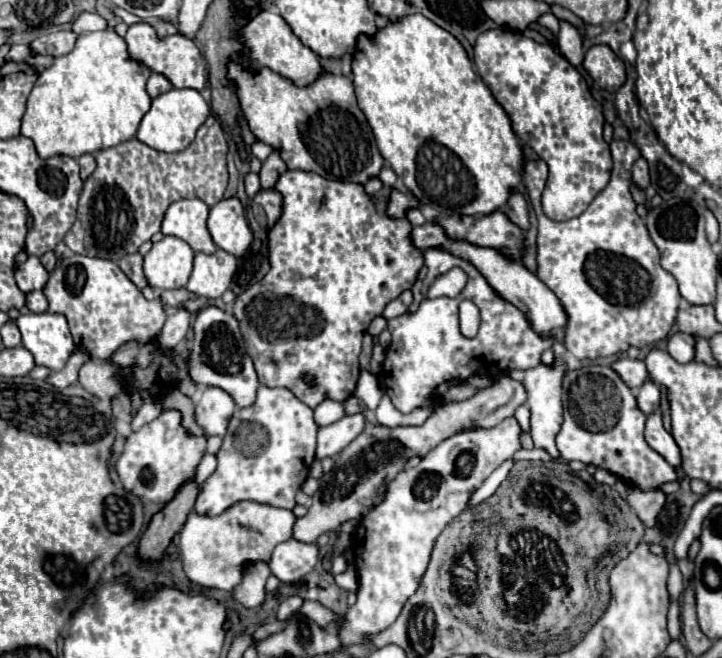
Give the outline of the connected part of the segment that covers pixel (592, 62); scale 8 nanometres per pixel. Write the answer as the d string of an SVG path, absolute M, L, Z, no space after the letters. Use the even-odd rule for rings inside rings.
M593 45L585 55L583 67L609 93L615 93L625 83L625 65L607 45Z

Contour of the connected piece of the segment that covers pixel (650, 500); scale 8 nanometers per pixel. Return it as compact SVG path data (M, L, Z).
M627 485L627 501L645 527L655 527L657 517L665 507L665 495L661 491L651 489L649 493L641 493L641 489L633 489L633 485Z

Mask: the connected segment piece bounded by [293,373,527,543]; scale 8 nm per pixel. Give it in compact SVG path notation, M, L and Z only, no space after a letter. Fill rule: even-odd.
M503 373L499 379L493 381L493 385L479 389L473 397L465 401L451 401L441 403L433 409L433 413L427 417L427 421L421 427L381 427L367 421L367 427L363 433L359 433L347 447L341 451L335 459L335 467L331 473L321 473L321 489L313 495L313 503L305 517L297 519L293 527L293 537L297 541L315 543L321 533L335 531L341 523L355 519L359 521L373 509L375 495L381 495L385 485L393 481L393 477L399 473L399 467L403 469L405 461L411 457L425 457L433 447L437 447L441 441L449 439L453 433L465 431L465 429L489 429L499 425L505 417L511 417L515 409L525 403L527 393L525 387L511 379L509 373ZM375 445L381 445L379 451L375 451ZM343 473L347 473L347 479L353 477L353 481L343 481Z

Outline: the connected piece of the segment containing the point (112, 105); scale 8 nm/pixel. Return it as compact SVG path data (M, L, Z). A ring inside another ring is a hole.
M111 27L103 31L83 33L79 35L77 45L71 53L55 57L53 65L39 73L31 89L31 95L27 99L27 111L23 115L21 135L29 137L35 143L41 159L53 155L67 155L77 159L85 153L95 153L101 149L115 147L123 141L129 141L135 137L141 117L151 107L151 97L145 91L149 75L151 69L147 65L141 65L141 61L129 57L125 39L119 37Z

